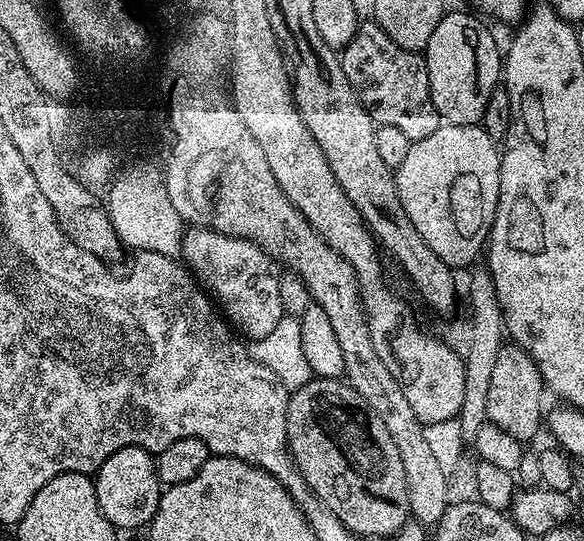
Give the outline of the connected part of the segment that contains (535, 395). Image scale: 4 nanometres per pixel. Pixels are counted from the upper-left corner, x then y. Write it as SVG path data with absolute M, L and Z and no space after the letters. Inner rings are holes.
M516 344L502 345L492 369L488 385L486 416L488 421L499 424L503 432L511 432L515 440L529 444L541 430L541 373L533 357Z

